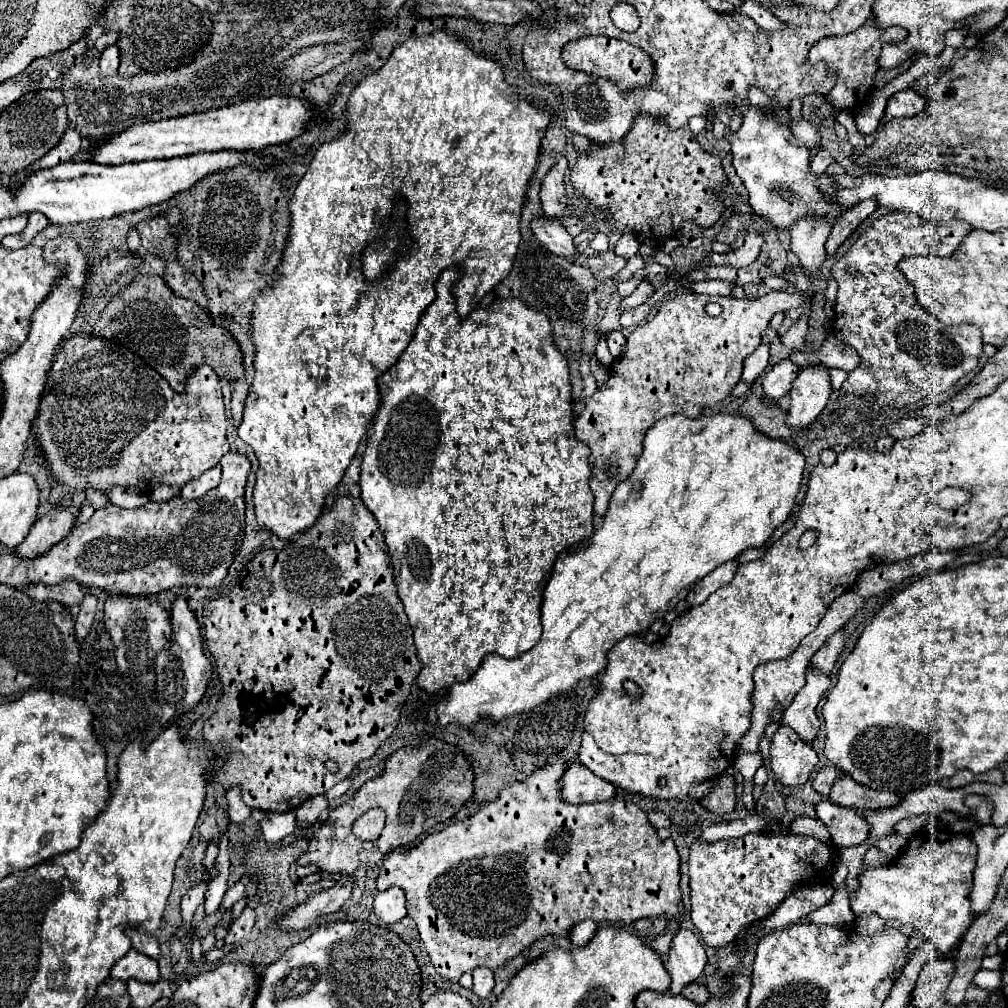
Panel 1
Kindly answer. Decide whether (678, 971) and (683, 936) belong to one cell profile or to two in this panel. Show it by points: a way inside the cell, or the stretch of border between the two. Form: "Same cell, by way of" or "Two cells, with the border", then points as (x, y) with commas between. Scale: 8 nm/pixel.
Same cell, by way of (685, 954)

